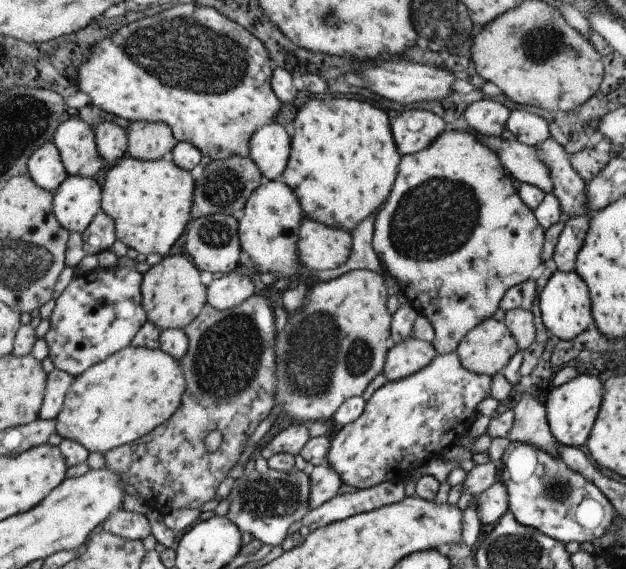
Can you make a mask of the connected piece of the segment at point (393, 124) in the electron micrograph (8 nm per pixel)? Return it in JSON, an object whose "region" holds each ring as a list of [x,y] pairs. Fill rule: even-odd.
{"region":[[[409,109],[390,116],[390,133],[399,156],[417,152],[445,130],[445,122],[433,111]]]}

